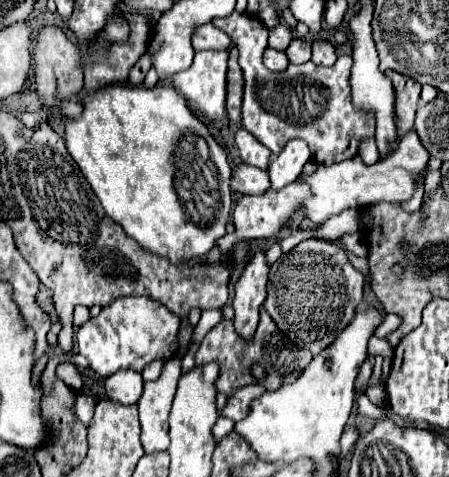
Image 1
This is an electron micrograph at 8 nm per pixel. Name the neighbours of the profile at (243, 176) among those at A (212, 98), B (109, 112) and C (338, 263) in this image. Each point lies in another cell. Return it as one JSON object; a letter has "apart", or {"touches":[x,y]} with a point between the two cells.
{"A":"apart","B":{"touches":[230,179]},"C":"apart"}

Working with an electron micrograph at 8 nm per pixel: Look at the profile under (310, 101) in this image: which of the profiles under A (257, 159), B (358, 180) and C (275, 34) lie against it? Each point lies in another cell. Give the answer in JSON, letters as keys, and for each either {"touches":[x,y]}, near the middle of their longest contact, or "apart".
{"A":{"touches":[257,139]},"B":{"touches":[338,161]},"C":{"touches":[268,37]}}

